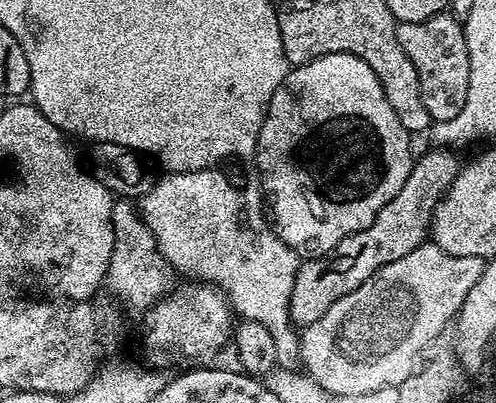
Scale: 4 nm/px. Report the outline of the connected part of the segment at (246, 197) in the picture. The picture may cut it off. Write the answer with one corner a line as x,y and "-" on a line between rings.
223,169
199,170
188,173
169,173
138,200
138,213
159,246
160,254
169,267
192,280
214,285
229,299
229,306
245,321
258,321
274,341
276,366
296,370
300,364
300,340
289,316
290,294
300,271
301,255
286,245
271,226
261,183
254,179
238,187
222,172

